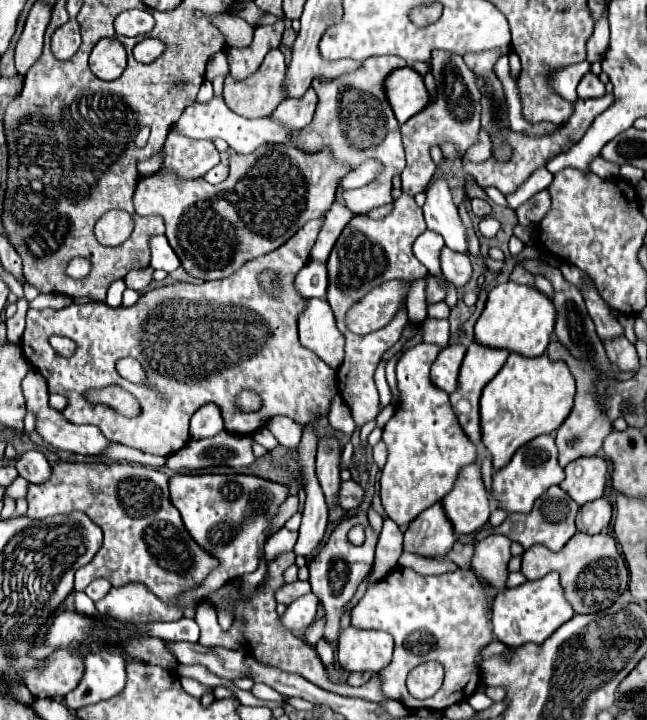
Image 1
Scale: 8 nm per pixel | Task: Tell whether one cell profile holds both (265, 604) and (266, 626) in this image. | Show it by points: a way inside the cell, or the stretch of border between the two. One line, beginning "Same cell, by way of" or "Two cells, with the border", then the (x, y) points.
Same cell, by way of (261, 619)

